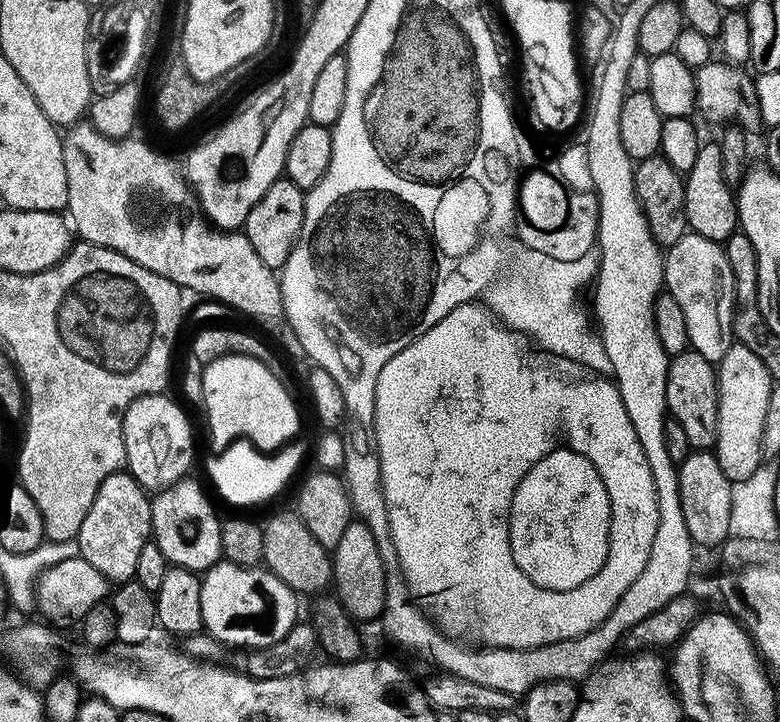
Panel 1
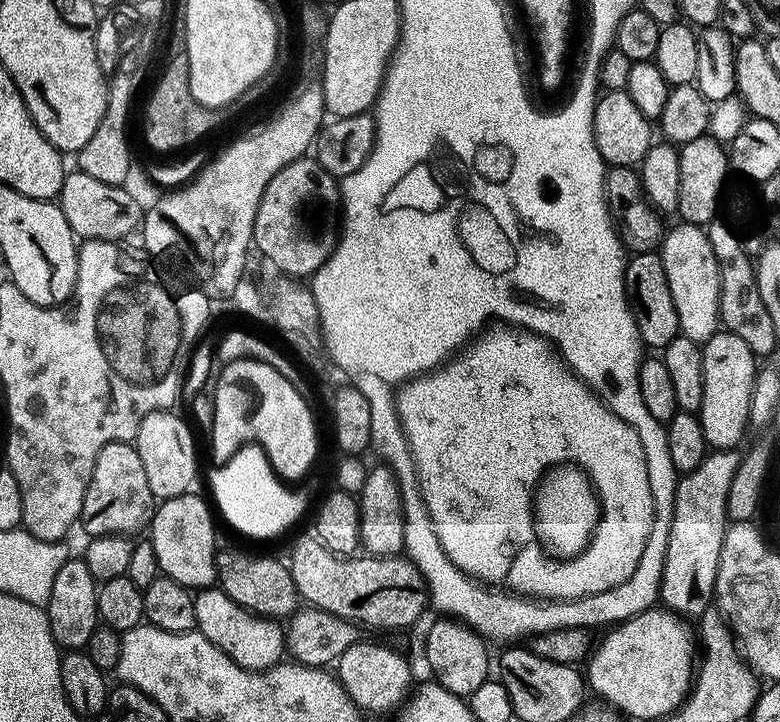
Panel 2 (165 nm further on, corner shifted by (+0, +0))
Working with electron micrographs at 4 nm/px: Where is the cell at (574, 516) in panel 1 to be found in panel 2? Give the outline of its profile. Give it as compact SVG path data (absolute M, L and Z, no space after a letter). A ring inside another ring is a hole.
M578 460L568 462L558 472L550 472L550 490L542 490L542 496L536 500L540 504L540 512L538 512L538 522L534 524L534 532L538 538L536 542L556 548L556 550L548 548L546 556L554 552L556 554L554 560L560 562L560 552L562 552L562 558L576 562L578 558L588 554L588 550L596 540L596 524L604 524L604 500L598 498L599 496L600 486L596 484L592 472Z

